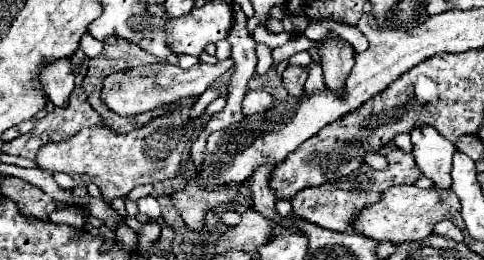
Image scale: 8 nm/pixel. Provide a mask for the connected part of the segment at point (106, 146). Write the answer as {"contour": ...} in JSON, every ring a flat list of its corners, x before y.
{"contour":[[183,107,181,111,157,117,145,127,137,127,127,135,119,135,105,125,81,129,65,141,47,143,45,147,41,147,35,157,35,163,39,169,51,175,87,175,99,187,103,201,111,205,115,197,125,197,131,189,139,185,175,177,183,151,191,145,191,141,193,121,189,121,189,107]]}

